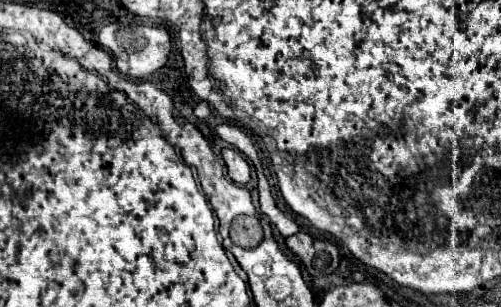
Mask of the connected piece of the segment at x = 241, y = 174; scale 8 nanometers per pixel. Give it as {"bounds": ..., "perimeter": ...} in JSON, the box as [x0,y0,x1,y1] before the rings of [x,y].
{"bounds":[223,149,249,185],"perimeter":[[[223,149],[223,159],[227,165],[227,173],[235,183],[245,185],[249,181],[249,165],[243,155],[235,149]]]}

